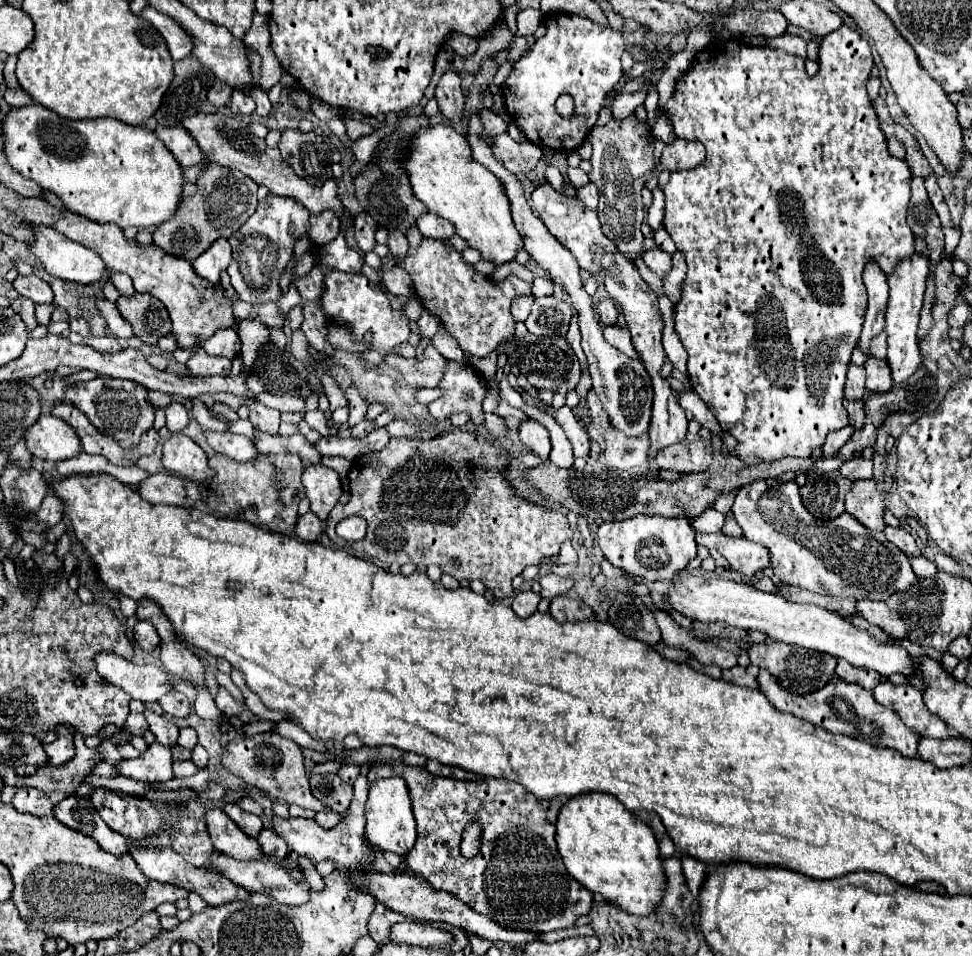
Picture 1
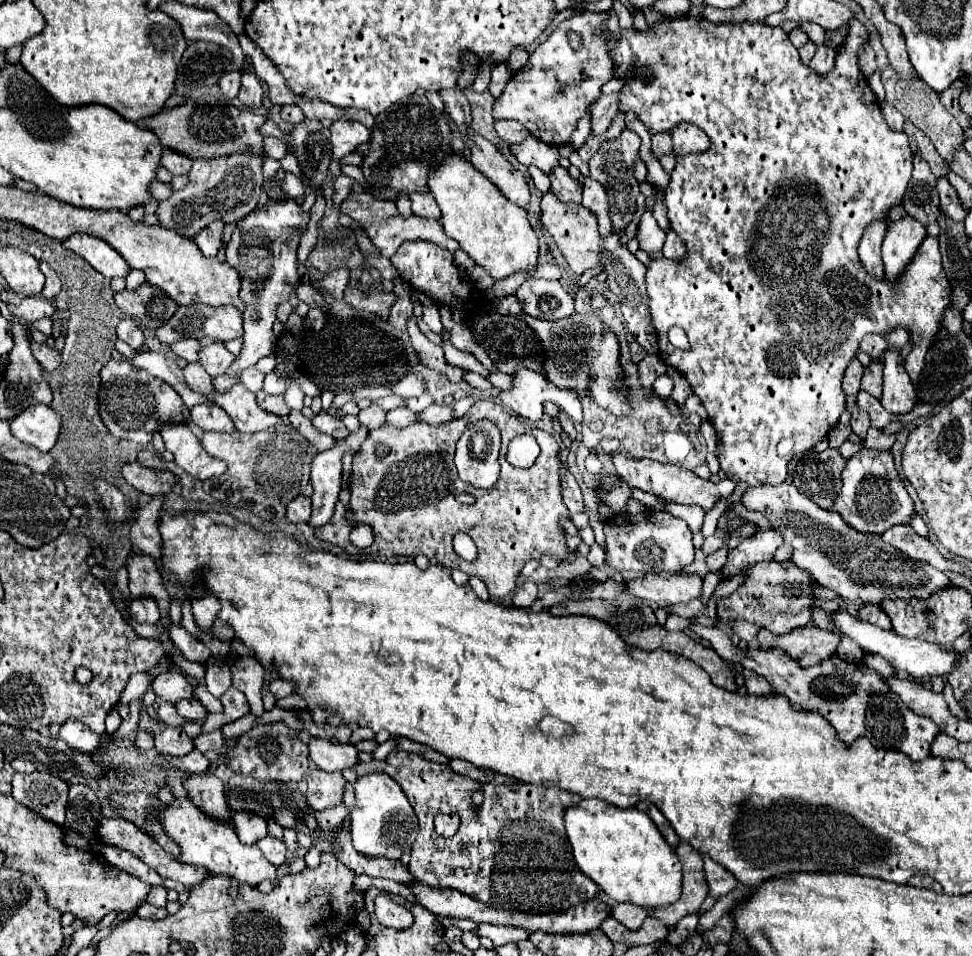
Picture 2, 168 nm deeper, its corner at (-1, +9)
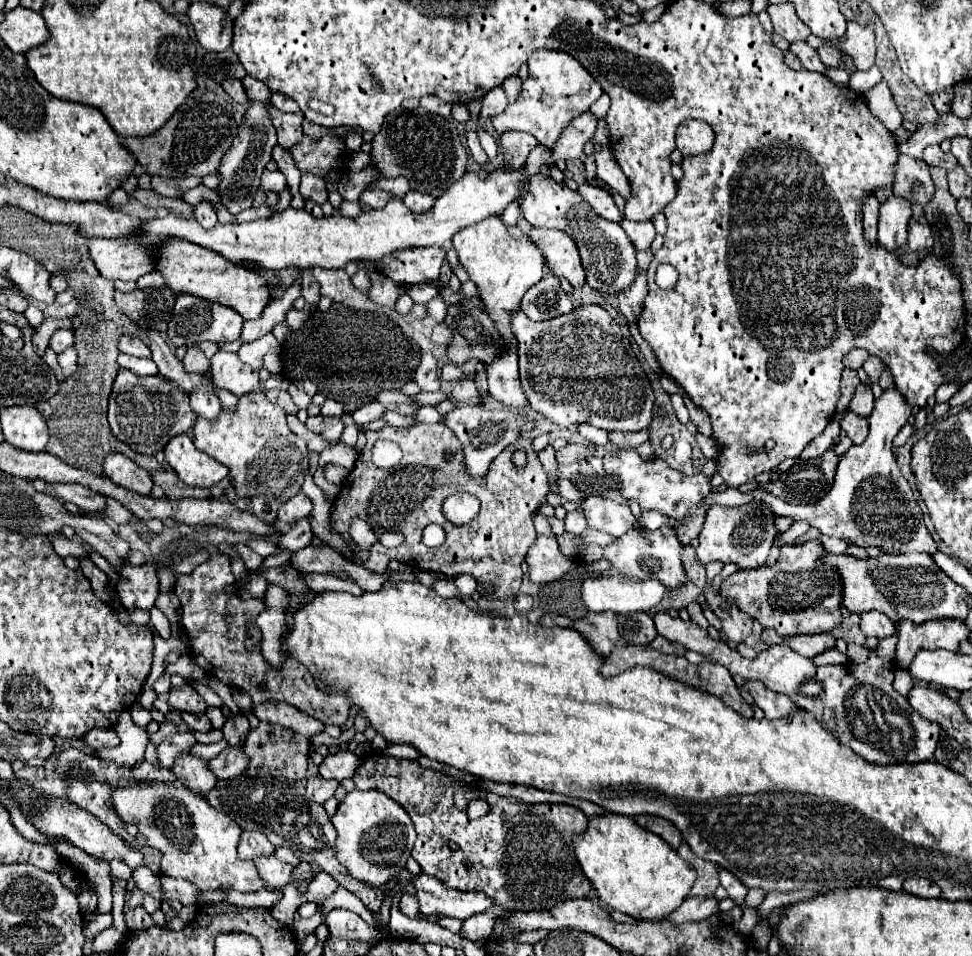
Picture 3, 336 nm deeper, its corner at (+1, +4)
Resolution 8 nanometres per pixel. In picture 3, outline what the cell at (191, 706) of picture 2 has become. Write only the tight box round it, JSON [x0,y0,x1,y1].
[181,711,211,731]

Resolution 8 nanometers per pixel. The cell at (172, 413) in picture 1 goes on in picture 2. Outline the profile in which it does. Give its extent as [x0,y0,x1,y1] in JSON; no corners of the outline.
[191,404,235,432]

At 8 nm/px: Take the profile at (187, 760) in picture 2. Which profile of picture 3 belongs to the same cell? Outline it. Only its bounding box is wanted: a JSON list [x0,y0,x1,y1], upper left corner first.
[207,747,247,779]

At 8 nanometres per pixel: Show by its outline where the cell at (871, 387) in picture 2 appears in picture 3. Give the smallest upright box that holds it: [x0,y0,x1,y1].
[849,383,875,417]

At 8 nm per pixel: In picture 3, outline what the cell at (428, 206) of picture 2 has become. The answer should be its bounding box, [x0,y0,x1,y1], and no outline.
[403,191,435,213]

